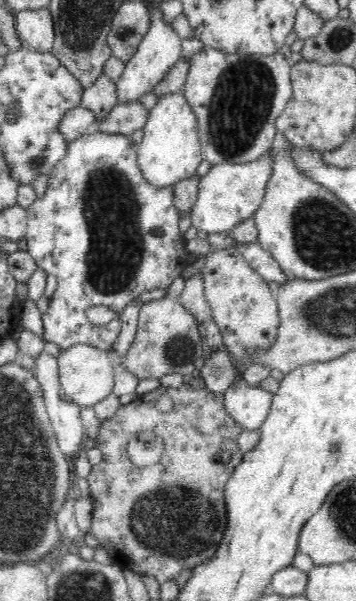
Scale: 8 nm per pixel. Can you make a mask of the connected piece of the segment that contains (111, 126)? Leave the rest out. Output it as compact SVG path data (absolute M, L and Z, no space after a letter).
M116 103L110 115L104 121L93 121L95 131L110 134L131 135L132 132L143 129L150 117L150 110L141 105Z

